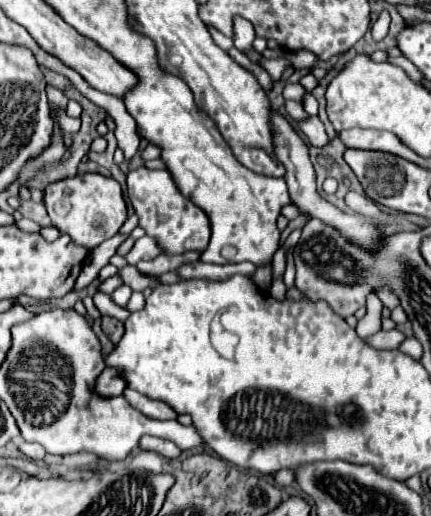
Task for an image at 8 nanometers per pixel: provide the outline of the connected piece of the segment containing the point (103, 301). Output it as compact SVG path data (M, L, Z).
M98 291L93 296L93 302L102 315L110 315L110 317L116 317L116 319L120 319L120 321L126 321L128 315L130 315L124 307L116 305L109 294Z

